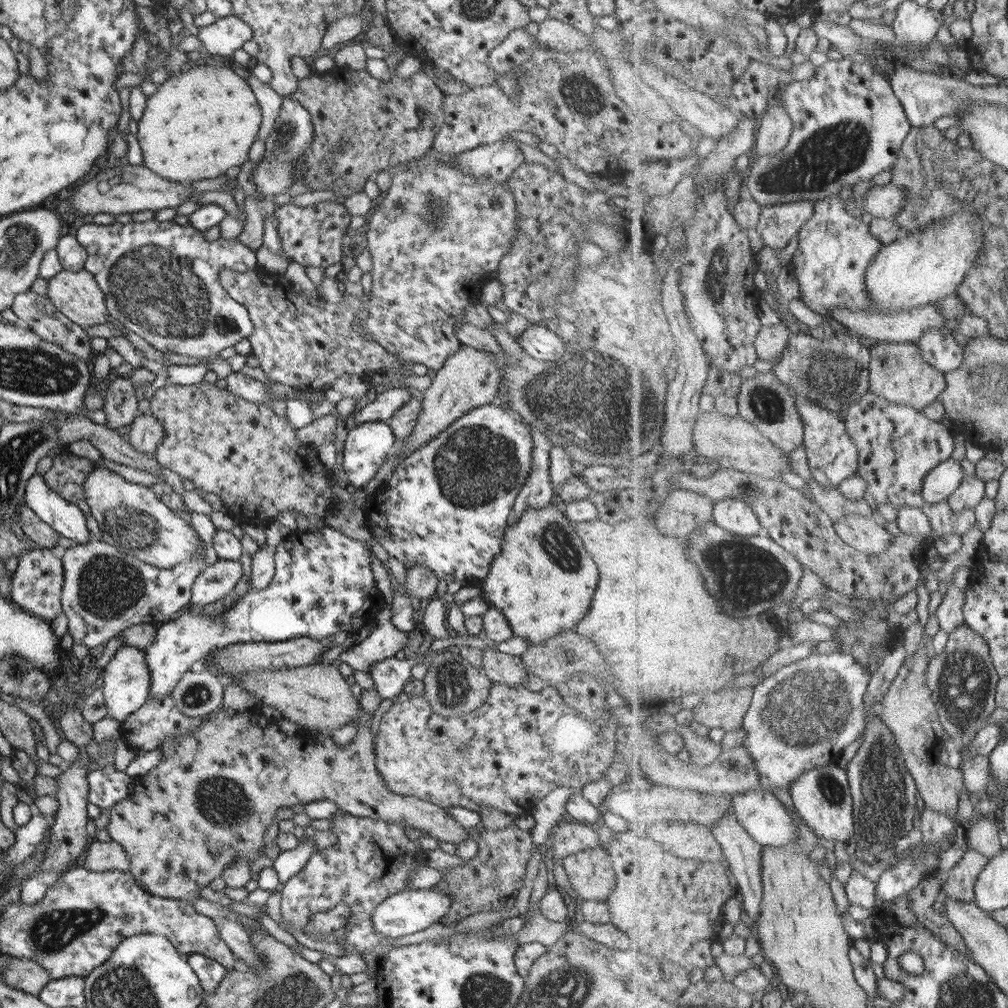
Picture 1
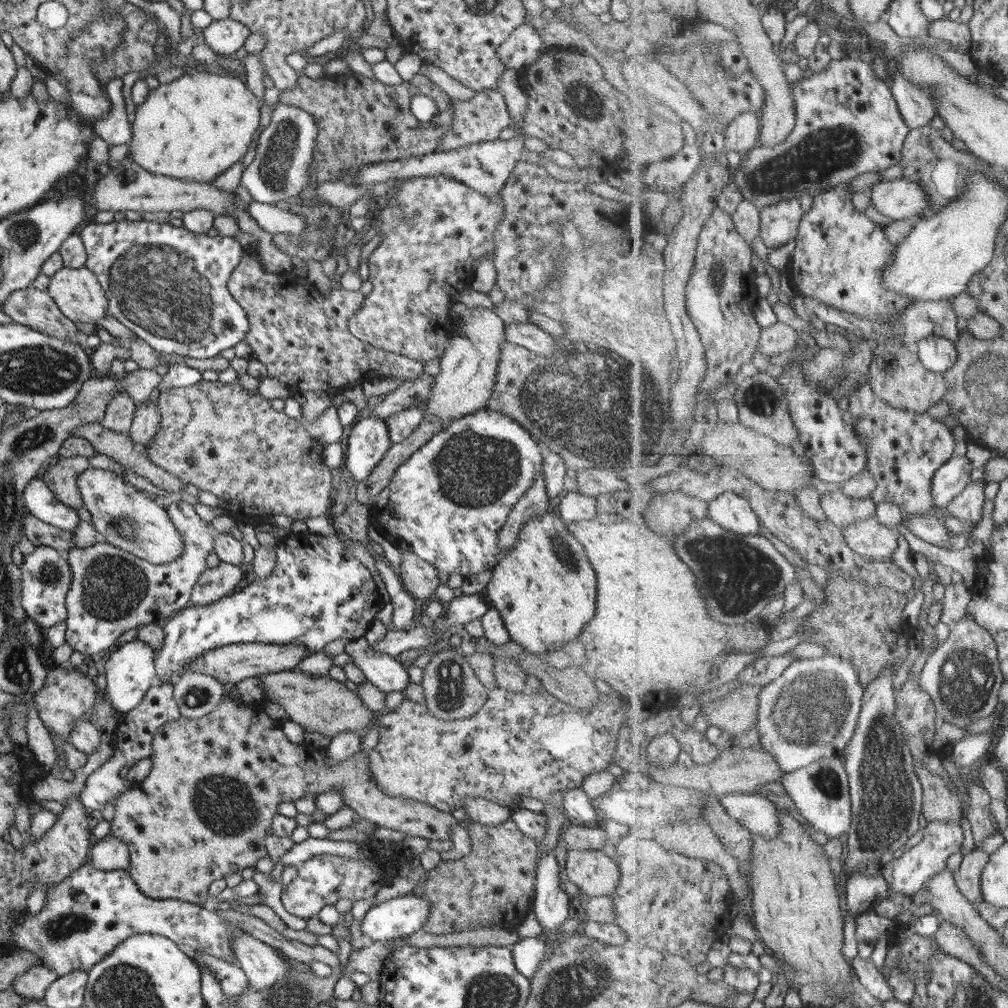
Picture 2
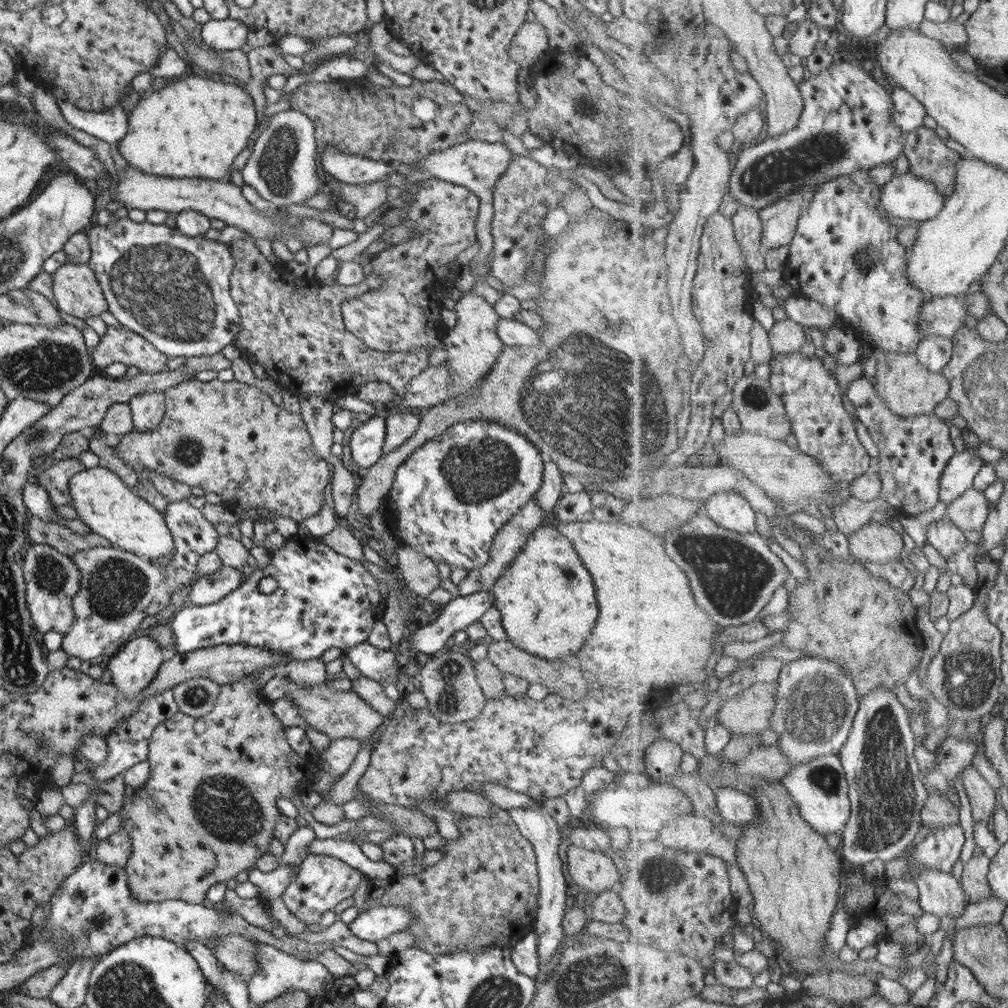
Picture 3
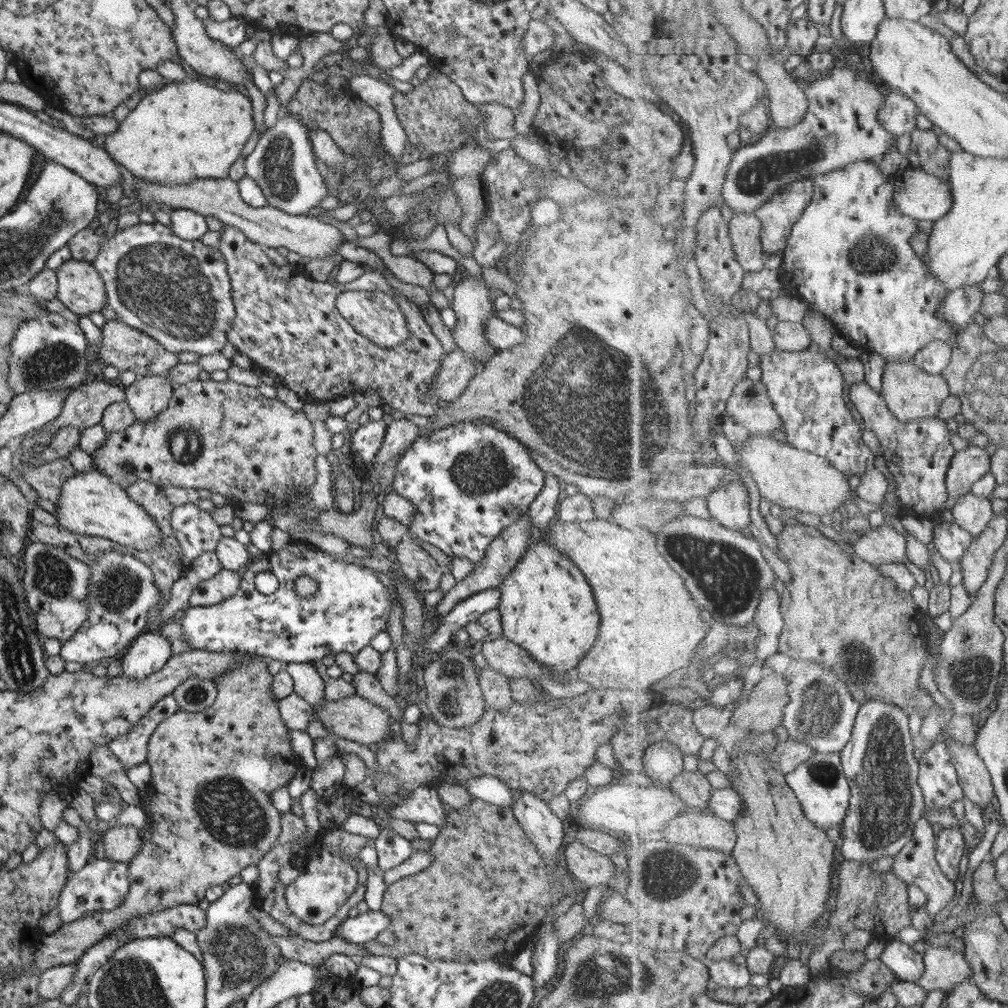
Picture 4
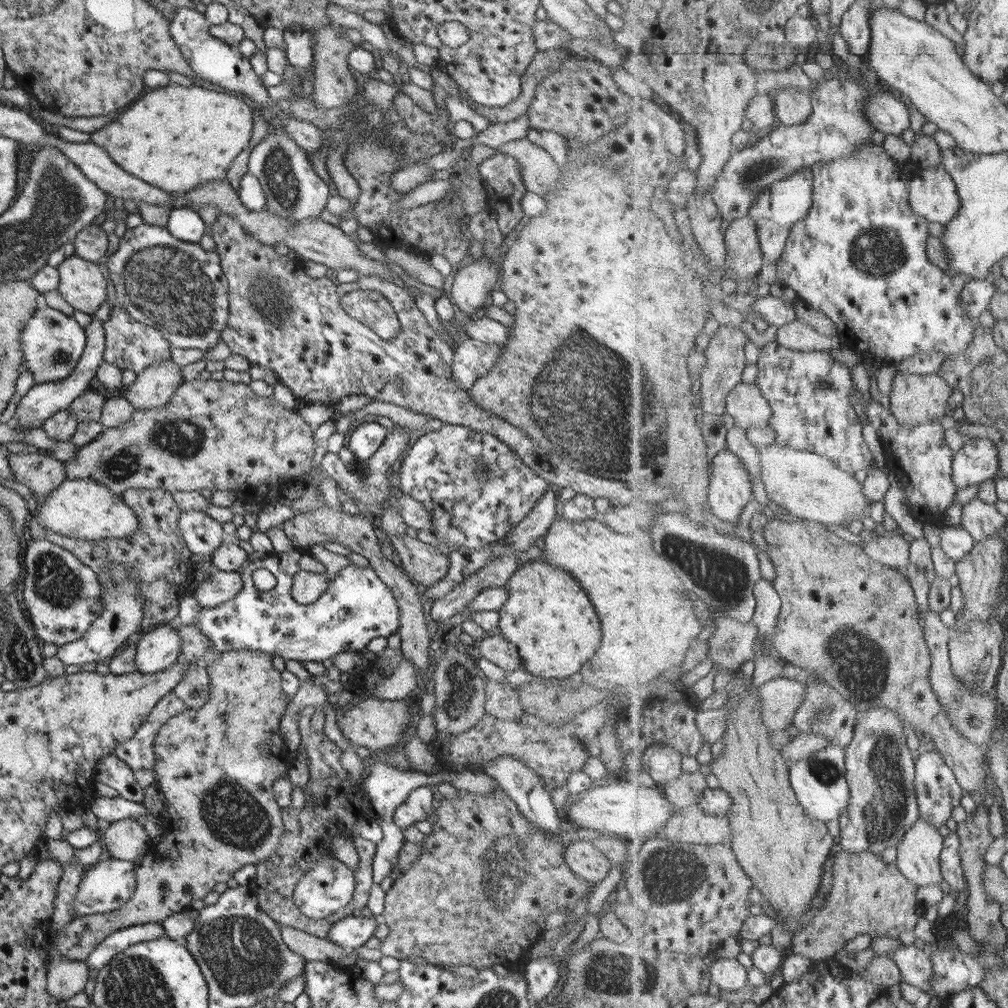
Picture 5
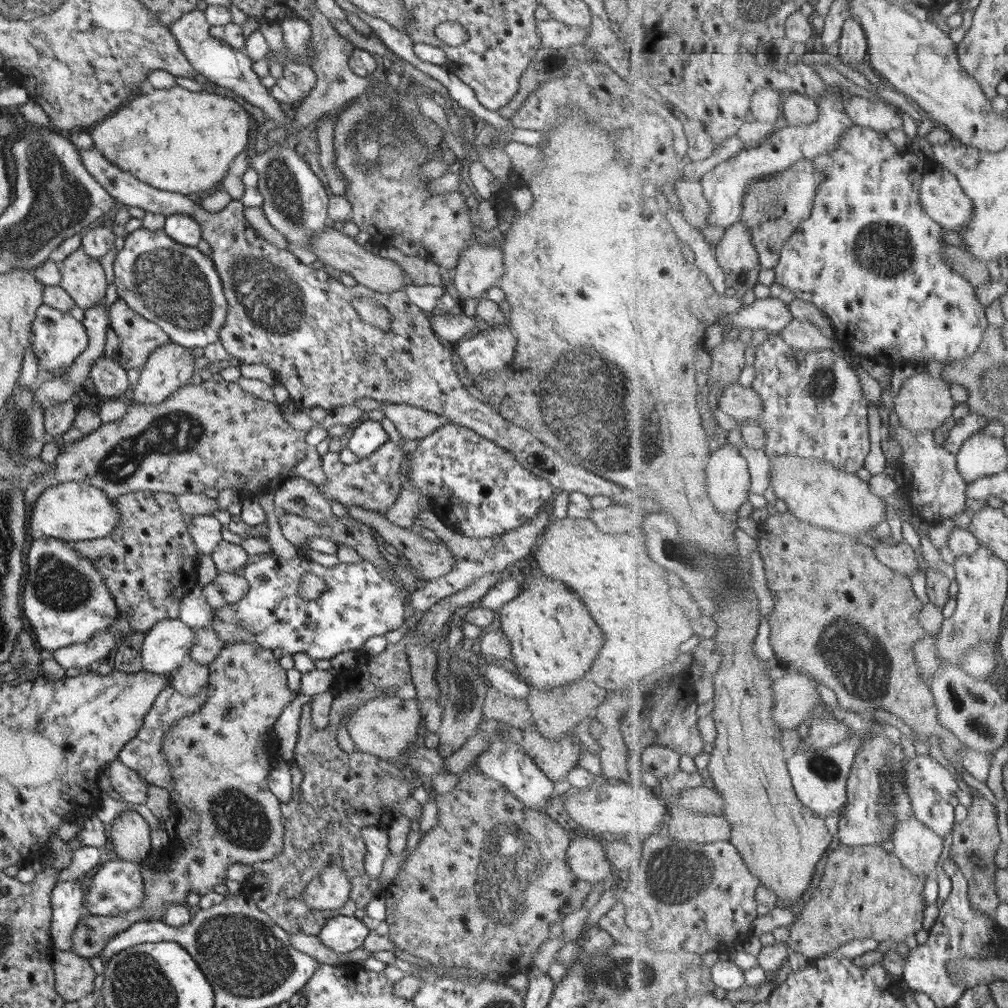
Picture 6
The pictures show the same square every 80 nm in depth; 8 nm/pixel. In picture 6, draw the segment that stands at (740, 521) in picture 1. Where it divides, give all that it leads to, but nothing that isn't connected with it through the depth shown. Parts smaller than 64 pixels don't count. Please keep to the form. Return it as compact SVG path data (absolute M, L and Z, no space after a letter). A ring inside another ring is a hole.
M725 443L710 454L706 466L708 493L724 515L741 511L751 494L751 474L739 447Z

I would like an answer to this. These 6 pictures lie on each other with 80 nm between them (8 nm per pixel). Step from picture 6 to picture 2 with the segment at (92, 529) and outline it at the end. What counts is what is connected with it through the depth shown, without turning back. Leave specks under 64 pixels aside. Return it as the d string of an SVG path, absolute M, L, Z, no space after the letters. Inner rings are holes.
M88 468L77 475L76 487L82 507L89 512L94 529L107 539L106 544L150 564L167 564L183 552L183 539L164 509L165 503L127 484L111 471Z

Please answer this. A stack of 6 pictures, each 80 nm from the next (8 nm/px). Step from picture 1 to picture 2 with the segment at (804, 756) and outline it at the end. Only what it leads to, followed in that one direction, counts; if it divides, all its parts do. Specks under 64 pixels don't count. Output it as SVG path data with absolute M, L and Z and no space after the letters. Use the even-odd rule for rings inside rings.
M801 659L793 661L791 666L789 666L789 669L787 669L785 673L781 674L781 677L778 677L777 680L773 681L773 683L764 686L763 692L760 696L758 726L755 726L761 735L761 746L759 747L768 753L771 753L774 757L777 757L782 776L811 765L805 764L805 760L811 760L817 752L823 752L823 754L825 754L825 748L823 748L823 750L821 750L821 748L807 748L807 746L803 746L803 744L795 744L792 741L788 741L786 737L781 736L781 730L779 730L777 722L773 720L773 710L775 710L775 706L777 706L777 700L781 698L781 694L783 694L783 690L785 690L785 686L787 686L787 684L791 684L795 678L799 678L799 676L801 676L801 672L803 672L803 664L805 664L805 659L803 659L803 662L801 662Z

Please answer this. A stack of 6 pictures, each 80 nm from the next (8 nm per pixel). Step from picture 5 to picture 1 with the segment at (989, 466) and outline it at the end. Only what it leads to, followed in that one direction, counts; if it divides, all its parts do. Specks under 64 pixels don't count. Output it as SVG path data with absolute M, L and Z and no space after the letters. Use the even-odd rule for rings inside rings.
M959 459L944 460L924 480L923 496L927 503L947 501L966 478Z

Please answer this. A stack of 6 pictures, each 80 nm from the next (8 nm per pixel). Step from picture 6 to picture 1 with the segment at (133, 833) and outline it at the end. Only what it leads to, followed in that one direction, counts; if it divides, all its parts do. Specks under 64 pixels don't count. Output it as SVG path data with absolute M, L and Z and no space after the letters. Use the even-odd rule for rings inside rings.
M91 840L78 864L91 872L103 872L117 869L127 871L130 860L123 847L115 841L100 842Z

